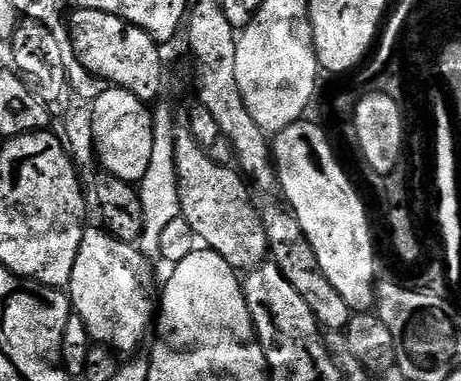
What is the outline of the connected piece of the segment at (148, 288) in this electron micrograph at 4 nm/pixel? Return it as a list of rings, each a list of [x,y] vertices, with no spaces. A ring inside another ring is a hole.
[[[93,229],[86,230],[83,241],[79,245],[79,253],[75,257],[75,269],[71,269],[71,281],[67,288],[67,294],[72,307],[72,310],[83,321],[83,325],[87,329],[90,340],[94,344],[104,345],[106,347],[113,348],[118,353],[124,353],[124,351],[133,351],[141,342],[145,339],[145,334],[150,334],[151,328],[155,323],[155,312],[159,307],[159,283],[153,280],[154,264],[145,259],[144,253],[138,250],[132,243],[125,243],[121,239],[117,239],[114,235],[109,234],[108,230],[100,229],[101,231],[93,231]]]

